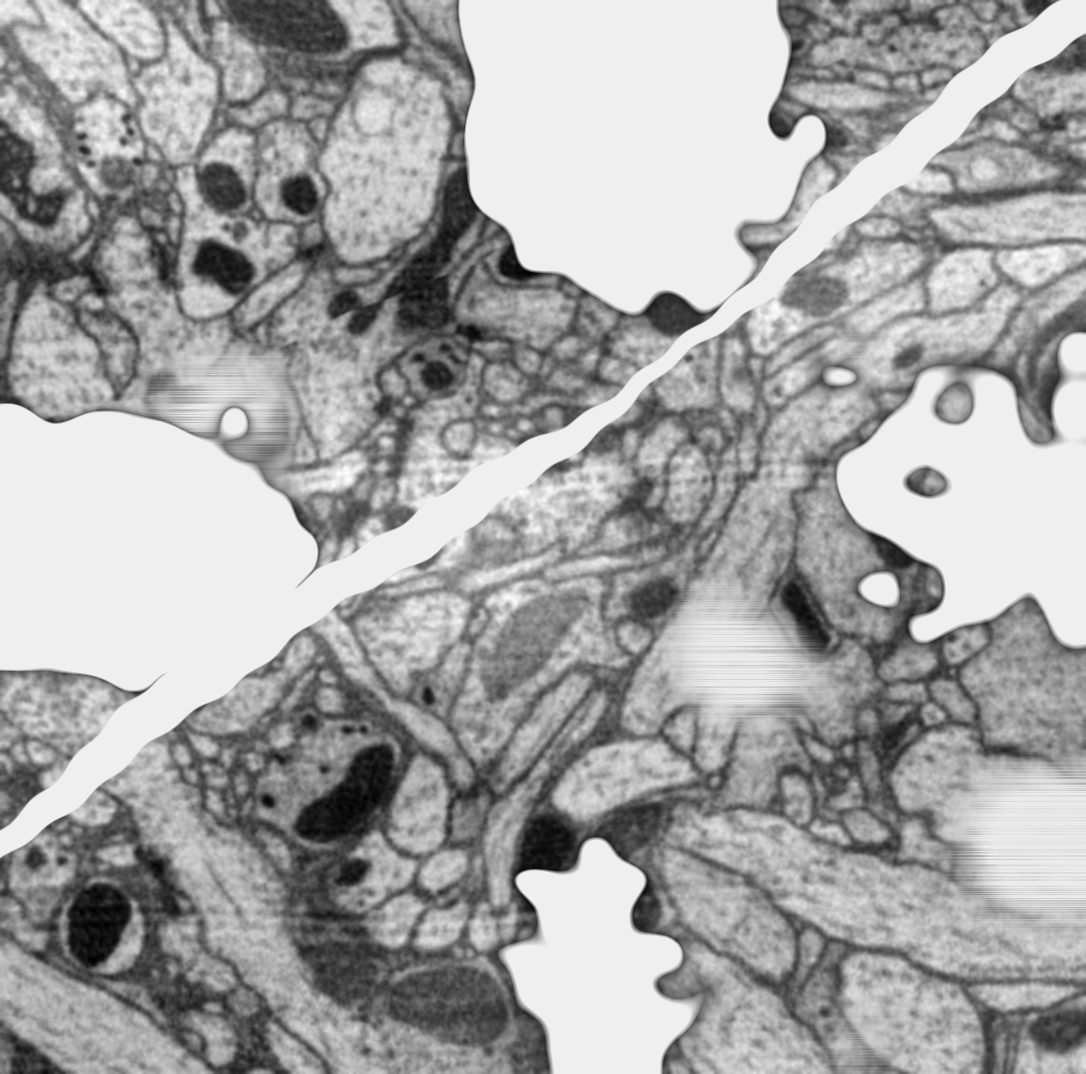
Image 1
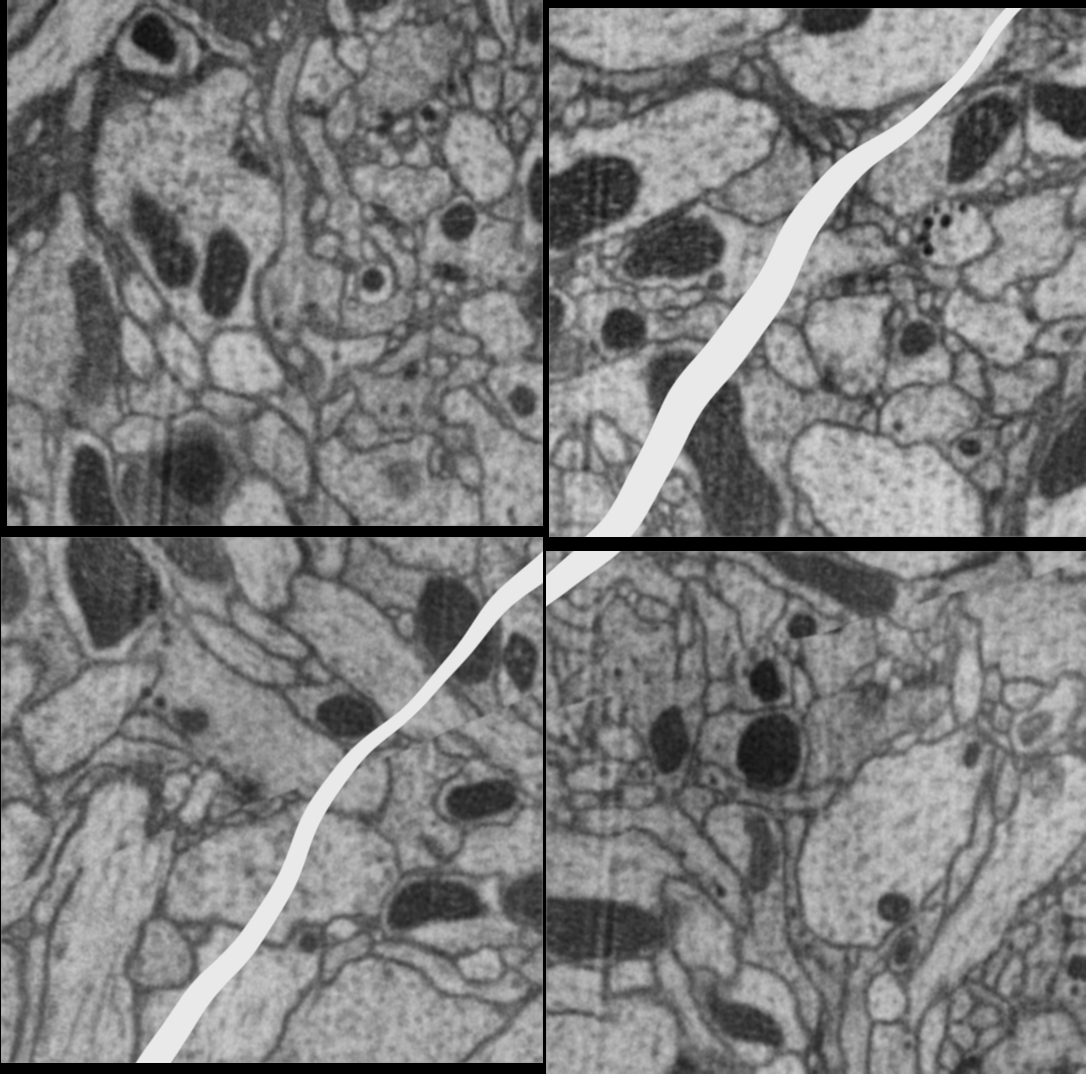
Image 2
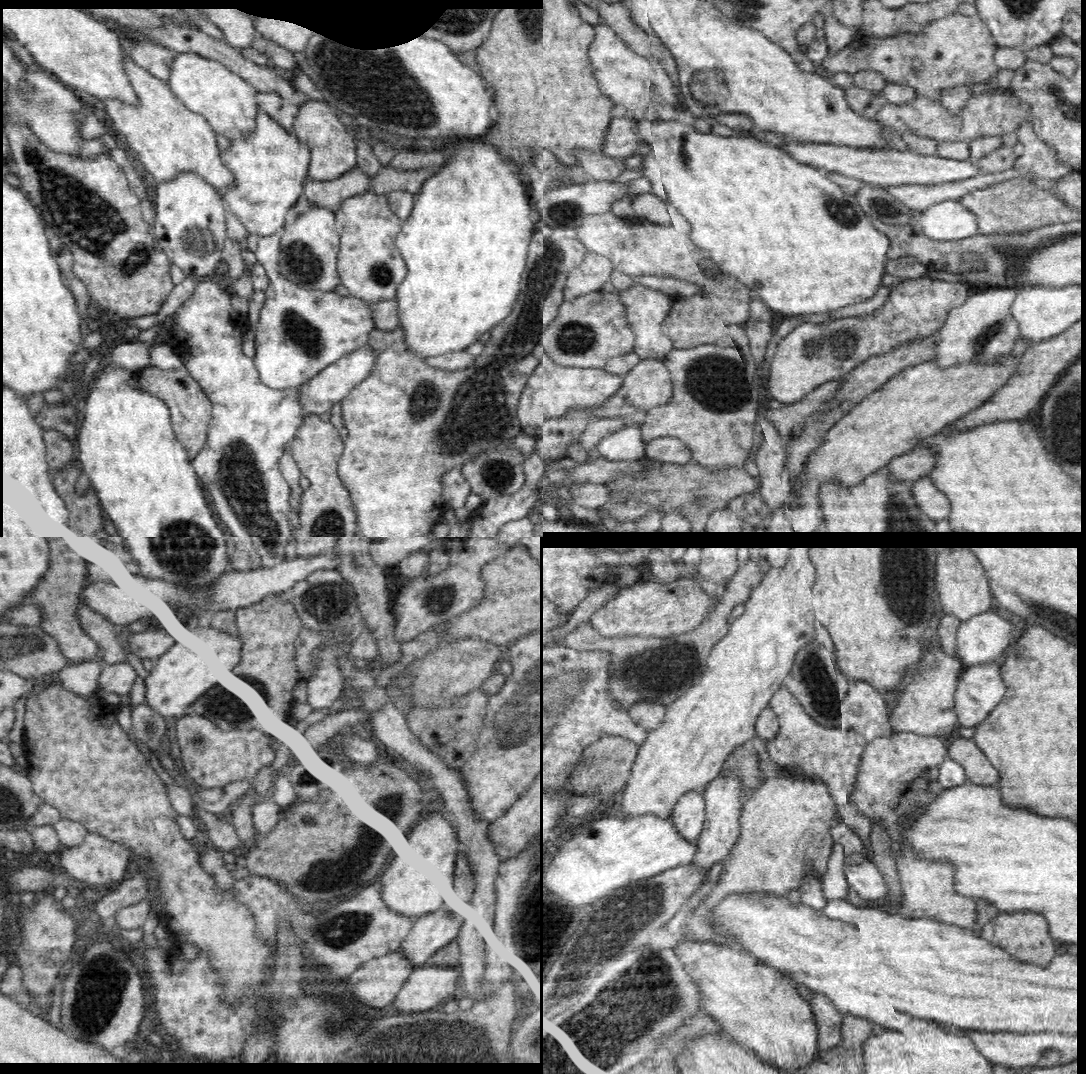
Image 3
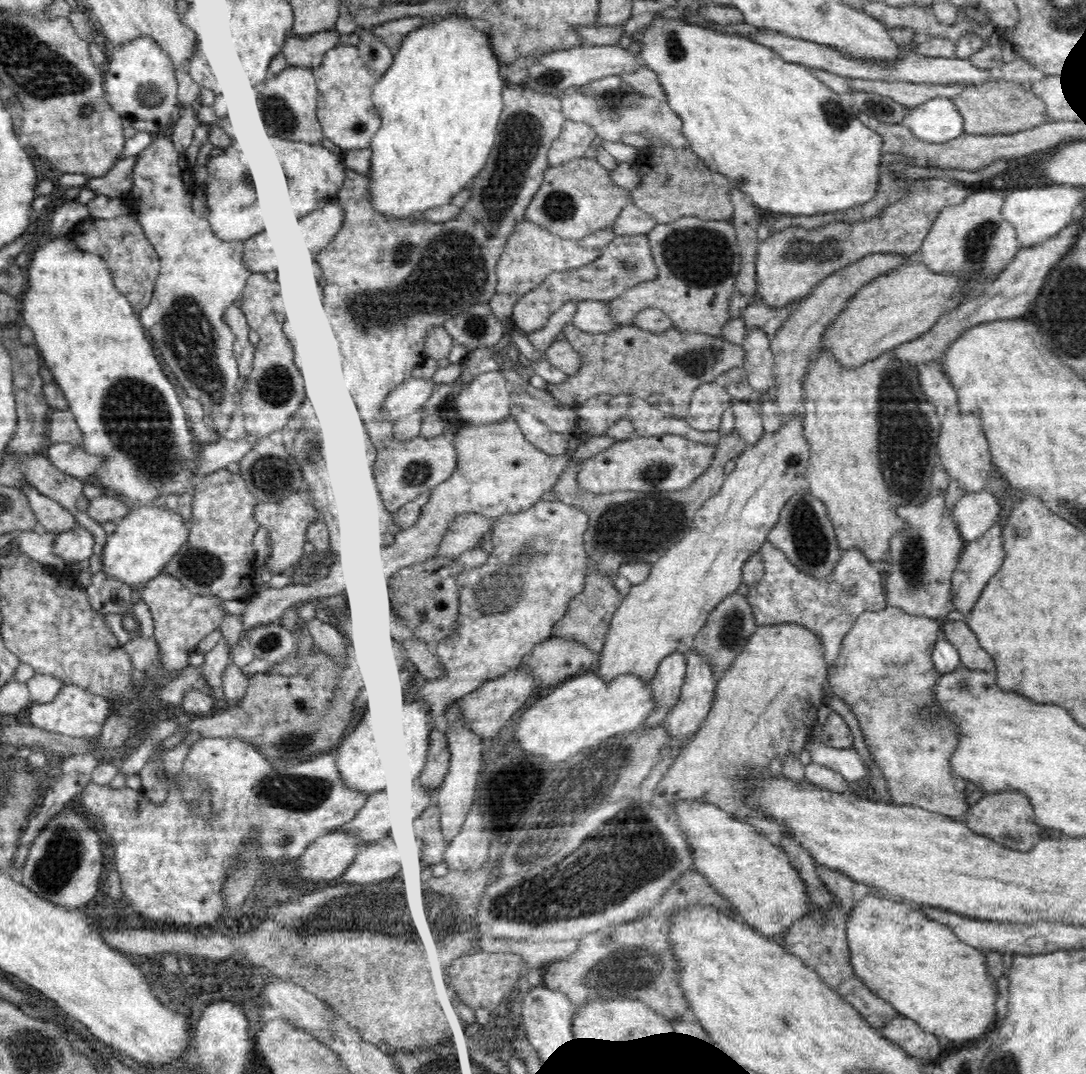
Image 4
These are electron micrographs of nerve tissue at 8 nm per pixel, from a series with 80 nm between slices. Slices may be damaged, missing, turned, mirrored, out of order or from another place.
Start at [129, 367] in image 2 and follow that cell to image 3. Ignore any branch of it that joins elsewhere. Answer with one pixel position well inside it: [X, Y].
[429, 987]

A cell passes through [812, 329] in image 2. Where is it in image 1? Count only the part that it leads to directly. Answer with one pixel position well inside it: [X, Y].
[220, 260]

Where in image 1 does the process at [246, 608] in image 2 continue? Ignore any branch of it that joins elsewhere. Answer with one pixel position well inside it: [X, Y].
[681, 730]

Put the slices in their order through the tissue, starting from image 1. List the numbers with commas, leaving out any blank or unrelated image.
1, 3, 4, 2

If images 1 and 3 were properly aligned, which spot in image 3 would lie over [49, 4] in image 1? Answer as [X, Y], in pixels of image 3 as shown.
[134, 70]

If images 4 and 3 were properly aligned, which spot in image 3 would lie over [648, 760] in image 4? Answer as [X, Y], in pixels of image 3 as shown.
[666, 910]

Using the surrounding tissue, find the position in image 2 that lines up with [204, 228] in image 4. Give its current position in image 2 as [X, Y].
[816, 289]

